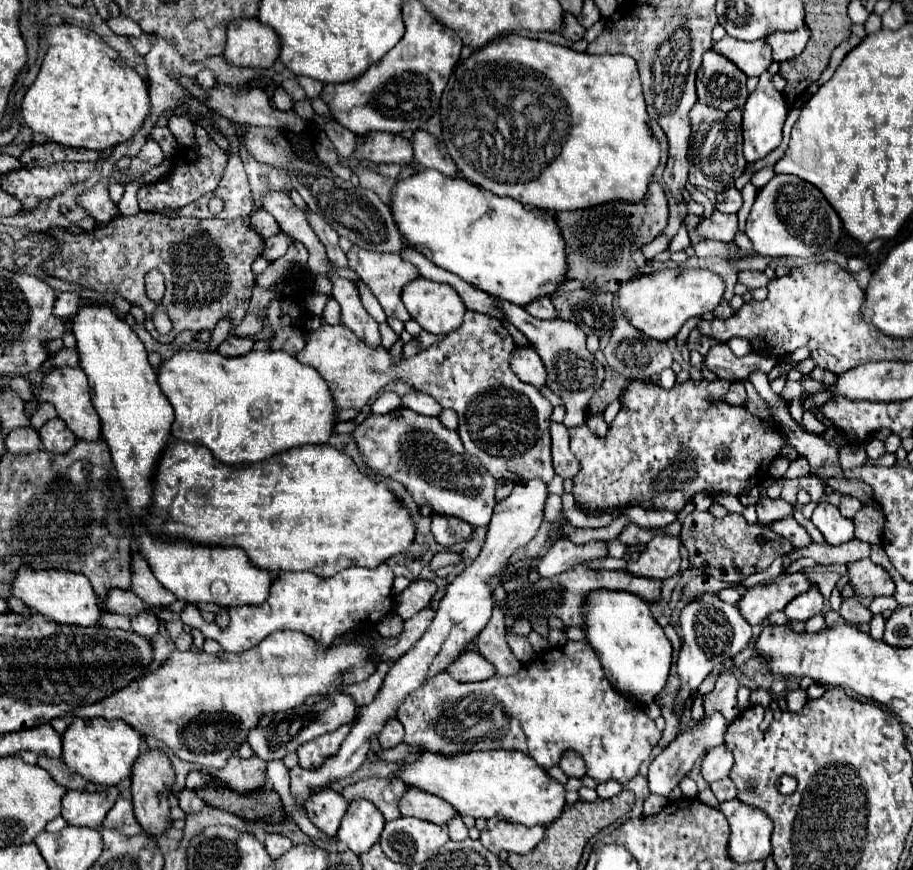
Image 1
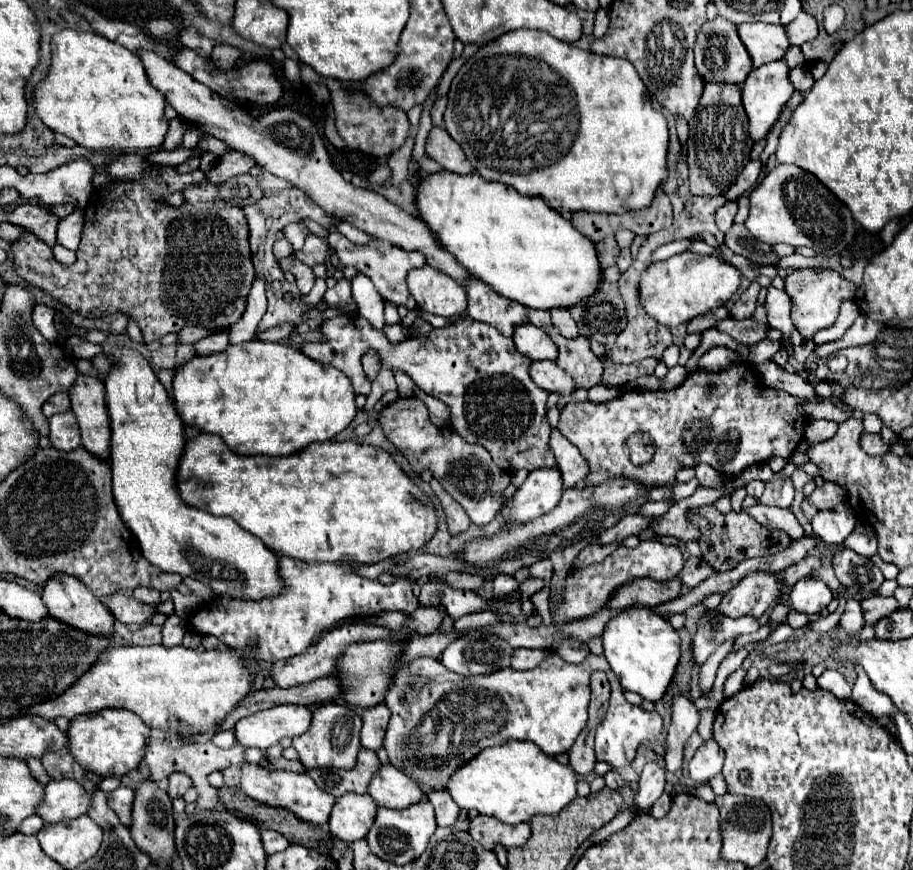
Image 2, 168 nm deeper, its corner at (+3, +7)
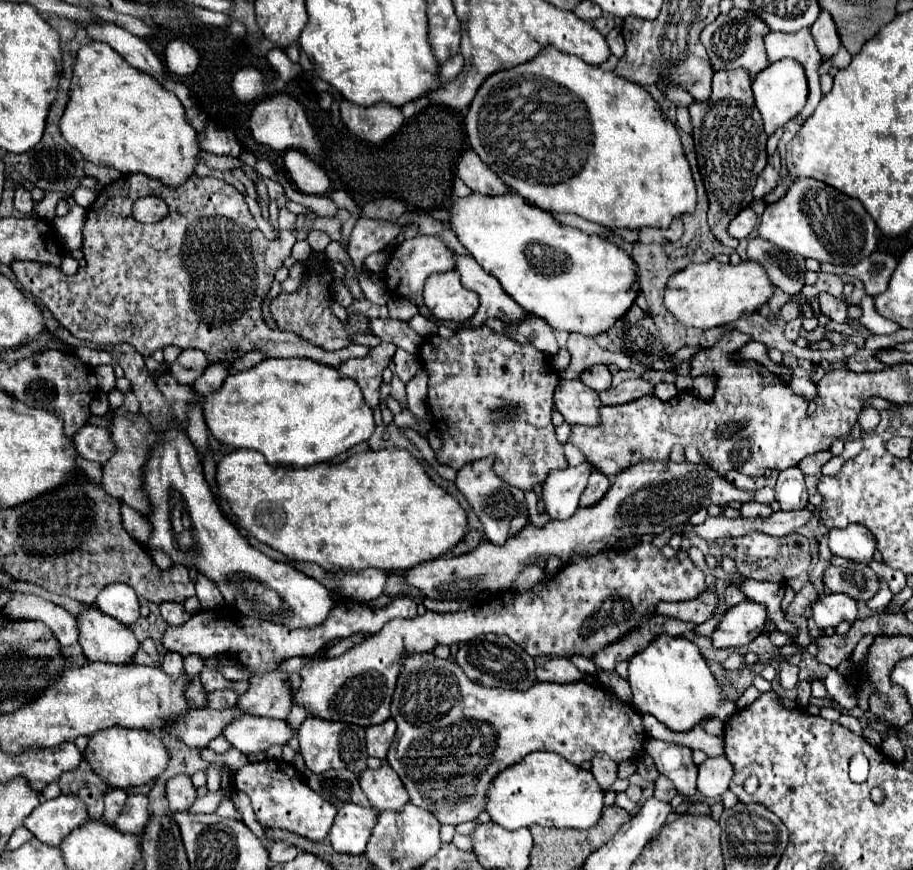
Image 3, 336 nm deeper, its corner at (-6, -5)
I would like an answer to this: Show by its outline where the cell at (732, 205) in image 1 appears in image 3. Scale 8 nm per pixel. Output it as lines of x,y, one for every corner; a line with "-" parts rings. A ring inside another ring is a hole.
775,151
775,153
769,157
765,169
763,169
763,171
759,173
759,177
757,177
757,183
755,183
755,187
753,187
755,199
761,199
761,197
765,197
767,193
771,193
771,191
775,189
775,185
777,185
777,181
779,181
779,171
781,171
781,159
779,159
779,151

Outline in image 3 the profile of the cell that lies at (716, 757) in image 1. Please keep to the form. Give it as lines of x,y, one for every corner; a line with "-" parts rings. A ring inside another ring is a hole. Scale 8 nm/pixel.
723,755
709,757
699,765
697,791
703,793
705,797
719,797
729,789
731,779
733,779
731,763

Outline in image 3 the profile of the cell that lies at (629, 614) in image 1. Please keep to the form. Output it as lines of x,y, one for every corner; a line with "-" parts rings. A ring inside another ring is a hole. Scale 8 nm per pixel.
659,635
637,653
629,661
629,683
633,689
633,707
639,713
655,715
667,729
677,733
691,731
701,721
709,719
727,721
737,711
735,701
723,695
723,689
699,653
699,647
683,637

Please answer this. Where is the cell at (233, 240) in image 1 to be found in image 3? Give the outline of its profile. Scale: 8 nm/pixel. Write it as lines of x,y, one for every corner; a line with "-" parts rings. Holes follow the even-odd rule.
137,173
137,175
123,175
123,177
117,179
115,183
103,187
103,189
99,191
95,203
87,209
87,219
85,219
85,225
83,225
83,255
87,255
87,267
79,269
75,275
65,275
59,267
39,265
39,263
33,263
33,261
15,261
15,263
11,265
13,273
17,275
17,279
21,281
21,285
23,285
29,293
33,293
35,297
39,297
39,299
49,307
49,311
55,315
55,319
59,319
59,323
61,323
65,329
69,329
69,333
71,333
73,337
83,339
83,341
91,341
91,343
97,343
97,345
103,345
103,347
111,347
111,345
117,345
117,343
129,343
129,345
133,345
143,357
149,357
155,349
161,349
161,347
167,347
167,345
177,345
177,347
181,347
181,349
201,349
201,351
205,351
205,353
207,353
207,361
209,361
211,365
215,365
215,363
231,363
231,359
237,359
237,355
243,355
243,353
247,353
247,351
261,351
261,353
265,353
265,355
269,355
269,357
309,357
309,359
315,359
315,361
319,361
319,363
323,363
323,365
339,367
339,363
345,363
345,361
351,359
351,357
363,357
363,355
367,355
367,351
371,351
369,347
359,345
359,343
357,343
357,345
349,345
349,347
345,347
345,349
339,349
339,351
335,351
335,353
333,353
333,351
321,351
319,347
309,345
307,341
303,341
303,339
297,337
295,333
285,333
285,331
273,331
273,329
269,329
269,327
265,325
265,321
261,319
261,303
263,303
265,293
267,293
269,287
271,287
273,273
283,265
283,259
291,253
291,247
293,247
293,243
297,241
297,225
295,225
295,223
297,223
297,215
291,213
291,211
287,211
287,227
283,227
281,239
269,241
269,239
265,239
265,235
257,229
257,223
255,223
255,219
253,219
253,215
251,215
251,211
249,211
249,207
247,207
247,203
245,203
245,197
243,197
235,187
227,185
223,179
213,179
213,177
191,177
191,179
185,181
185,183
191,183
191,185
179,187
179,189
175,191
175,199
171,201
171,187
163,187
159,181
155,181
155,179
147,177
147,175
139,175
139,173
-
147,195
153,195
153,197
163,199
163,201
167,203
167,207
169,207
167,217
165,217
163,221
159,221
159,223
153,223
153,225
139,223
139,221
135,221
133,215
131,215
133,203
135,203
137,199
141,199
141,197
147,197
-
185,199
217,199
217,201
225,201
225,203
227,203
227,201
233,201
233,203
239,203
239,205
215,209
215,211
209,213
209,215
199,213
199,217
195,217
195,215
189,217
189,215
185,213

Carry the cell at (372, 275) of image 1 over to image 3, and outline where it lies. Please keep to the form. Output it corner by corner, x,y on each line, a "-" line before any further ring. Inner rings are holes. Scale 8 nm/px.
417,235
413,239
405,239
397,251
393,253
389,265
387,265
387,287
391,295
399,295
409,299
411,303
419,305
421,303
421,291
423,291
423,283
429,275
433,273
443,273
443,271
451,271
455,269
455,259
451,259
451,247
439,237
439,235

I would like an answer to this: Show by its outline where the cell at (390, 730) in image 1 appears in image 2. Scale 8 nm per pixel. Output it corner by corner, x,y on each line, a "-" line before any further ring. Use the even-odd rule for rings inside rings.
378,703
370,709
364,709
362,713
362,733
360,733
360,743
366,749
378,751
382,747
386,729
388,729
388,721
390,721
390,709
384,703

